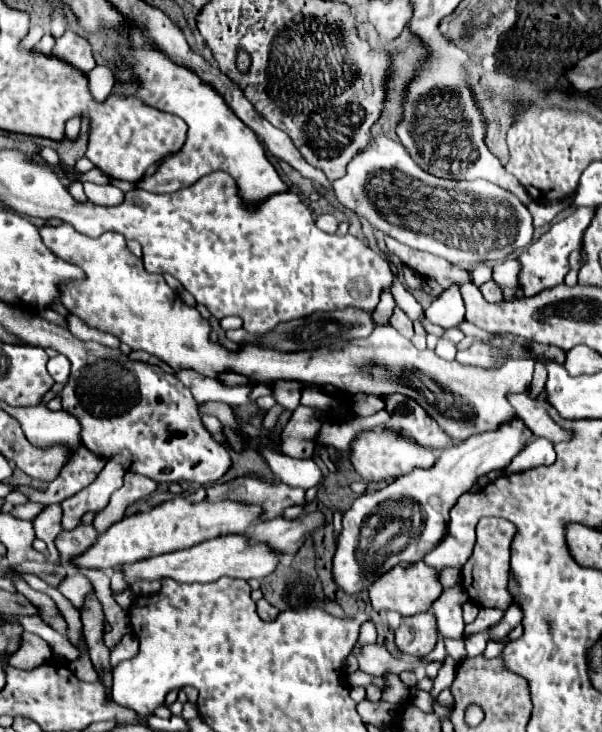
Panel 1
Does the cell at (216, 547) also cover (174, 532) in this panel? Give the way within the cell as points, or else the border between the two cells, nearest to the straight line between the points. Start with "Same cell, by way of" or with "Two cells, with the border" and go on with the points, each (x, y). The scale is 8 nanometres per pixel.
Two cells, with the border (119, 567), (123, 564), (132, 564), (139, 560), (152, 558), (153, 556), (192, 548), (211, 538), (242, 534)

